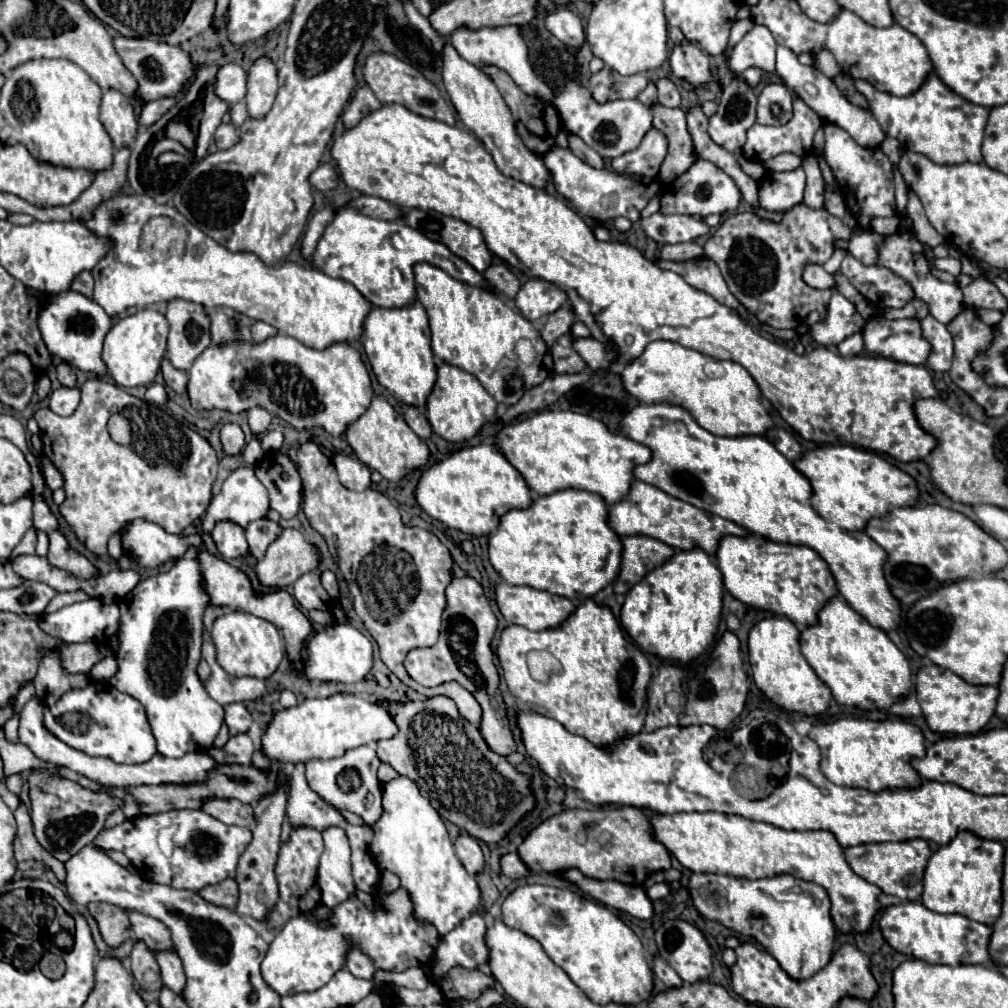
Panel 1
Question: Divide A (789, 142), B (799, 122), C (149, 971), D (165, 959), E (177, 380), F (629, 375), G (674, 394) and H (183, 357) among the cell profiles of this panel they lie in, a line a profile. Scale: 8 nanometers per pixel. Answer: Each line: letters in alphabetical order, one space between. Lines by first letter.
A B
C
D
E
F G
H

